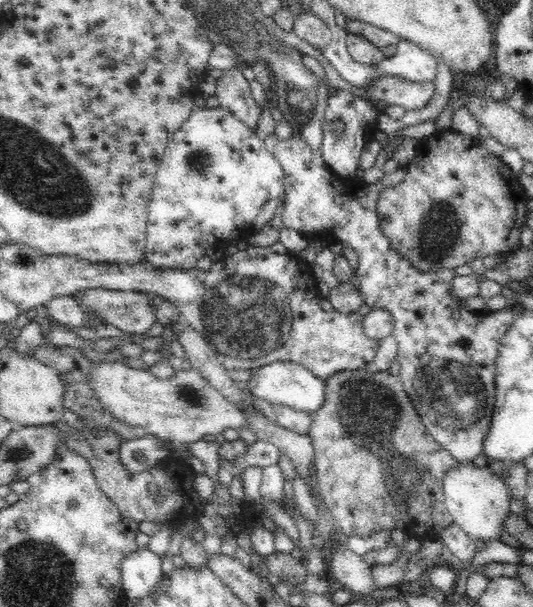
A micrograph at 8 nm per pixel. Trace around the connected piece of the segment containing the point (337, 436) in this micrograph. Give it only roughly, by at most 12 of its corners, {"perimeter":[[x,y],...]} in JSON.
{"perimeter":[[386,370],[325,380],[319,491],[346,536],[454,525],[435,441]]}

